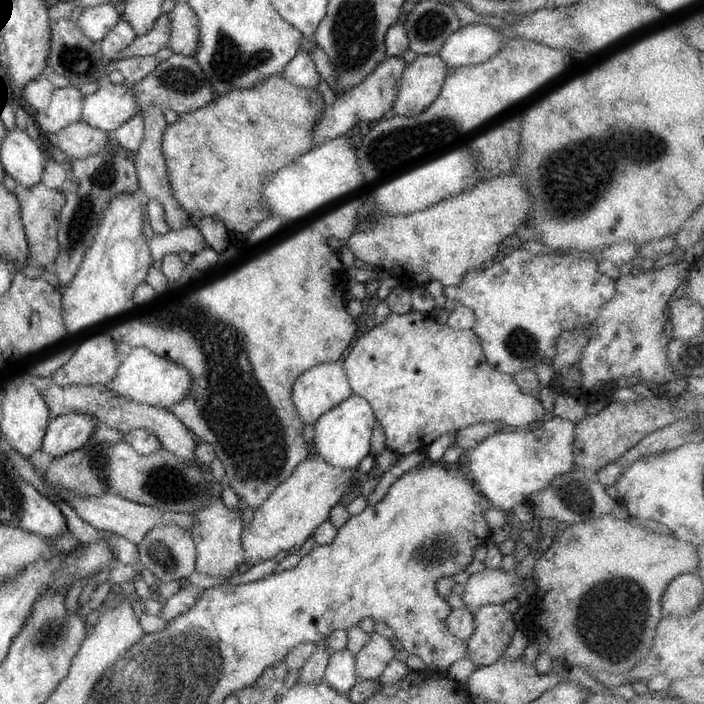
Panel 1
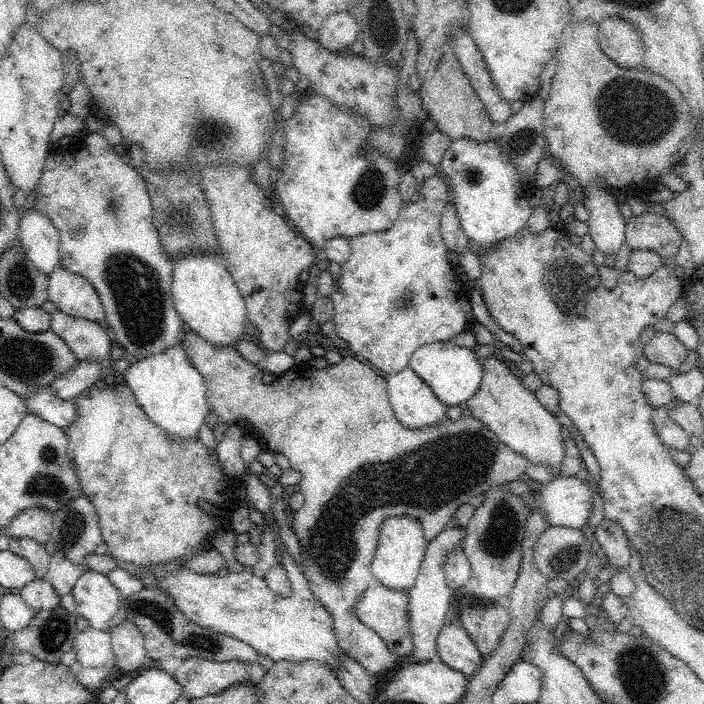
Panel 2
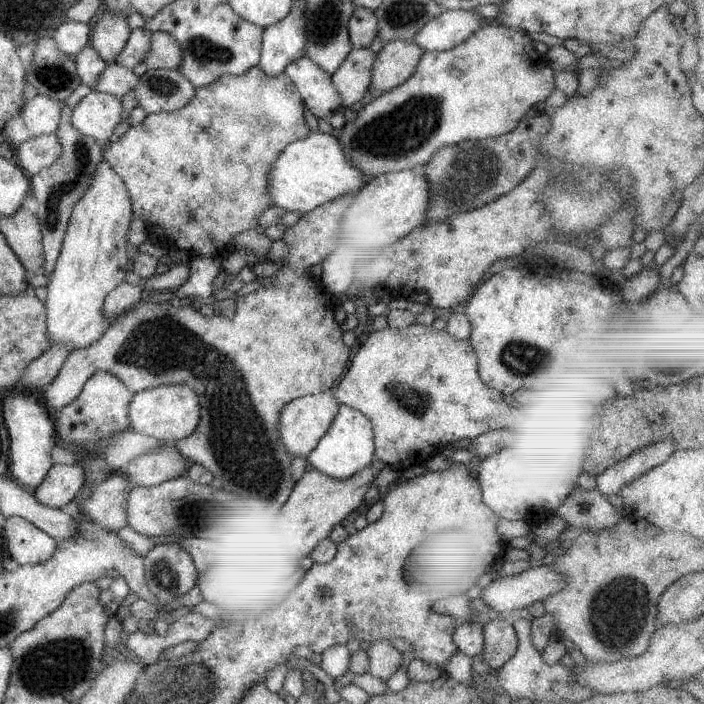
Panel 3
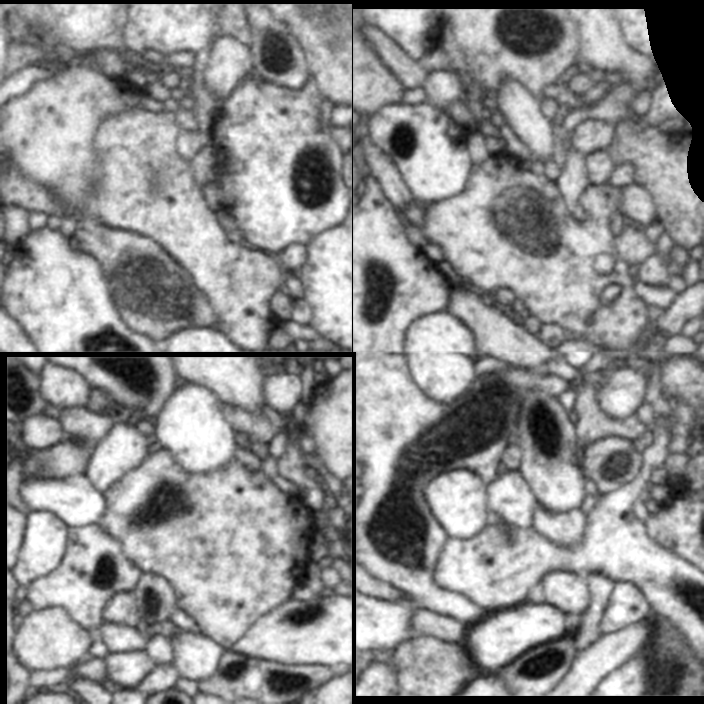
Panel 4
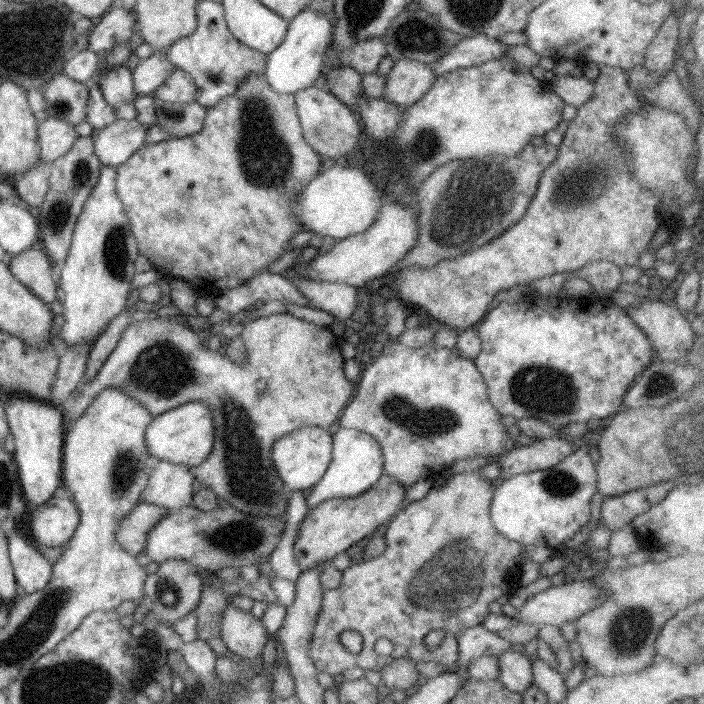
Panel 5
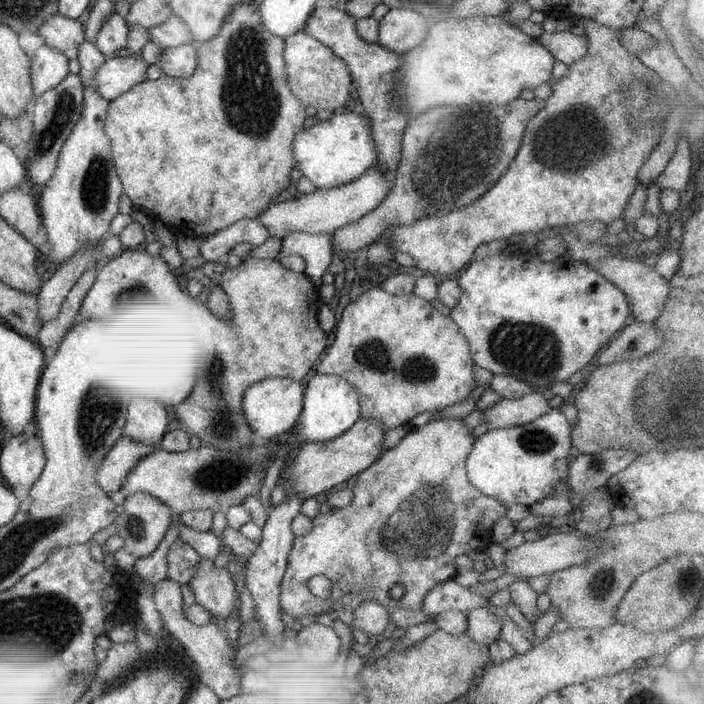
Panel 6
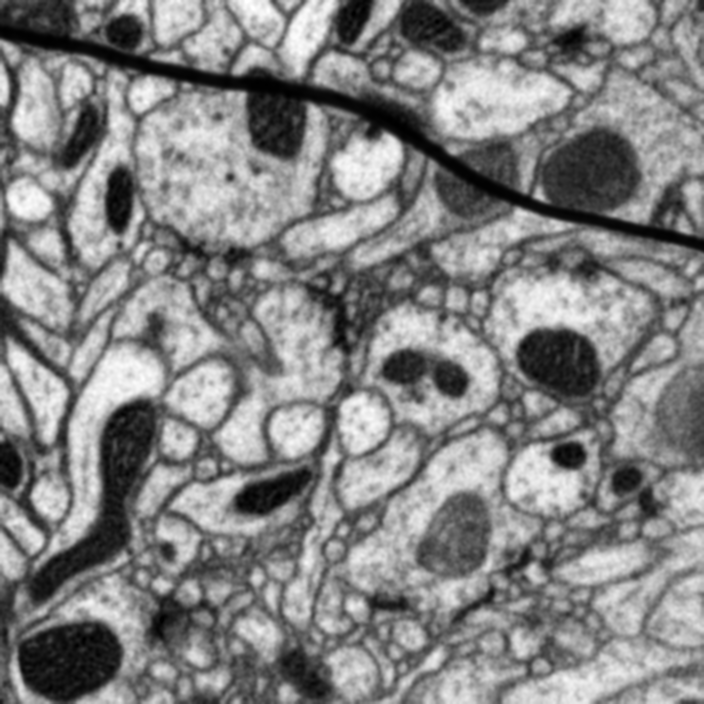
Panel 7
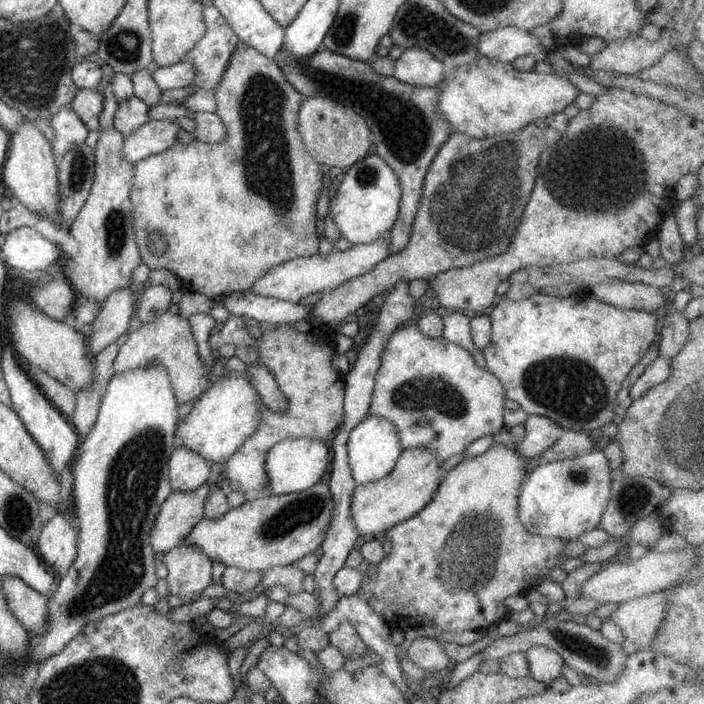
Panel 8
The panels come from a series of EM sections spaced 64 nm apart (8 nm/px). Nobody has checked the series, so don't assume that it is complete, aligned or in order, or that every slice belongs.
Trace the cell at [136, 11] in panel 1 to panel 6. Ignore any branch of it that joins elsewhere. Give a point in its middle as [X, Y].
[114, 35]

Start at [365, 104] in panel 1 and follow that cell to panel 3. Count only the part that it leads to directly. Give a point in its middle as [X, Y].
[352, 80]

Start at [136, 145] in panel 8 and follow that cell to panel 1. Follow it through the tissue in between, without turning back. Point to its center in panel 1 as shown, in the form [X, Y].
[114, 104]

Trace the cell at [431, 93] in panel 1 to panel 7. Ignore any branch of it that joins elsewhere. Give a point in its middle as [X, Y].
[415, 70]

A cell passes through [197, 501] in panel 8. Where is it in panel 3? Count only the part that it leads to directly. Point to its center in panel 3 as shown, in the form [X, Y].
[106, 504]

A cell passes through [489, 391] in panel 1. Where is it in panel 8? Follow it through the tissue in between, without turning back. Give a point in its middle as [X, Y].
[440, 399]

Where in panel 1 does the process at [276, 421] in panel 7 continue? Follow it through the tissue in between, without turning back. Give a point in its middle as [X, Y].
[325, 386]

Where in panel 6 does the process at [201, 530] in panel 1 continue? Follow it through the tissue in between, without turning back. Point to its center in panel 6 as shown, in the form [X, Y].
[214, 589]

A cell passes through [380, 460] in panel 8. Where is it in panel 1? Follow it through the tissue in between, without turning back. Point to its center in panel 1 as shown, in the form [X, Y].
[342, 437]

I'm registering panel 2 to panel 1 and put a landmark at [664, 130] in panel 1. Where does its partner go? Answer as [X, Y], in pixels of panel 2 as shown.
[164, 43]

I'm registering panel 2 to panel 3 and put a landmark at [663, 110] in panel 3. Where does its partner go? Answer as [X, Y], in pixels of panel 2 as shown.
[135, 23]

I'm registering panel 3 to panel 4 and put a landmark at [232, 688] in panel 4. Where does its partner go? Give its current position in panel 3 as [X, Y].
[66, 141]

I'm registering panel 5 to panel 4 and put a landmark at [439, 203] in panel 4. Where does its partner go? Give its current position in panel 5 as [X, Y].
[483, 503]

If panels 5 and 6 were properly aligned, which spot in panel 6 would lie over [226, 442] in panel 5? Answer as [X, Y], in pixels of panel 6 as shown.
[199, 384]

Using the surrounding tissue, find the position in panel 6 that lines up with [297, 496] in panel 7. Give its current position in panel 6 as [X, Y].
[267, 473]

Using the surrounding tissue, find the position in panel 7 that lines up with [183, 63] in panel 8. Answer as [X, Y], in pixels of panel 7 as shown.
[188, 51]

